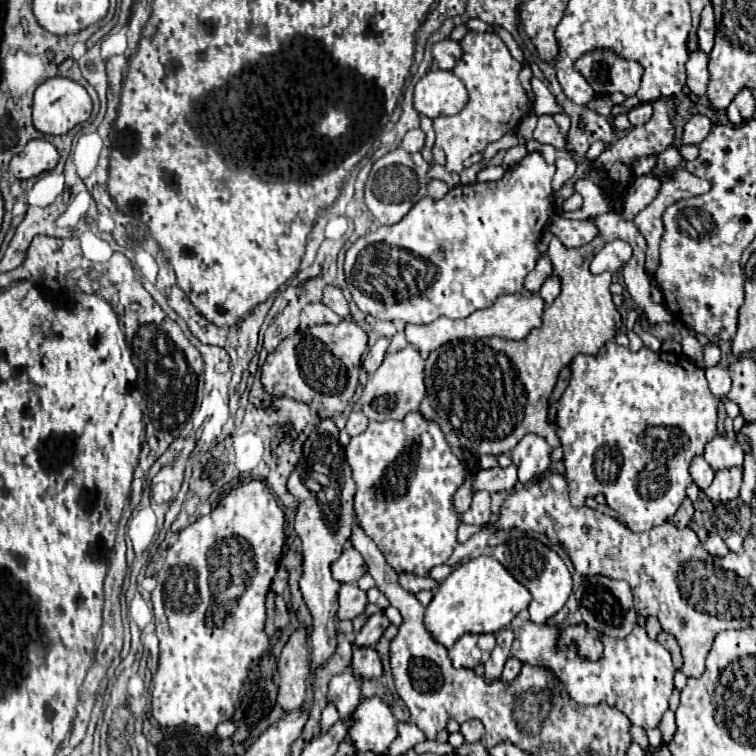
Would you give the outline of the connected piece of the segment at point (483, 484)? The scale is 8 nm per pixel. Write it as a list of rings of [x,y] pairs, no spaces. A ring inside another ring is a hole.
[[[509,465],[505,469],[495,467],[489,471],[475,471],[475,481],[473,481],[473,491],[513,491],[517,485],[517,467]]]

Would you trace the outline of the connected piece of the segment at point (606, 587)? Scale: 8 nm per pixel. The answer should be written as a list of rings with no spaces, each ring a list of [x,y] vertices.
[[[601,575],[585,577],[583,585],[577,589],[575,597],[577,597],[579,613],[585,621],[585,625],[599,633],[621,639],[621,637],[627,637],[637,623],[637,613],[633,609],[633,595],[625,581],[615,581],[615,579],[601,577]]]

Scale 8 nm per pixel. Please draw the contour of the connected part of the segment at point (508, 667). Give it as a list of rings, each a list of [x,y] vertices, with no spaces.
[[[509,657],[509,661],[505,663],[505,669],[503,669],[501,681],[503,681],[503,683],[511,683],[513,679],[517,679],[519,673],[521,673],[521,663],[519,663],[515,657]]]

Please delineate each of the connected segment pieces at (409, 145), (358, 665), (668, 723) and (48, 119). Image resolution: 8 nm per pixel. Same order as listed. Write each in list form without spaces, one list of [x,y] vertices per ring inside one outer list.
[[[411,129],[403,141],[401,141],[401,147],[407,151],[407,153],[417,153],[421,151],[425,145],[425,133],[421,129]]]
[[[355,647],[353,649],[353,661],[351,661],[353,673],[361,677],[375,677],[379,679],[383,675],[383,663],[379,653],[373,647]]]
[[[669,709],[663,713],[663,719],[659,723],[659,729],[661,729],[661,735],[666,745],[669,745],[669,741],[673,739],[675,731],[677,731],[677,725],[675,725],[675,713]]]
[[[51,77],[37,87],[33,99],[33,125],[43,135],[65,135],[75,125],[85,123],[91,117],[91,97],[79,83],[65,77]]]

